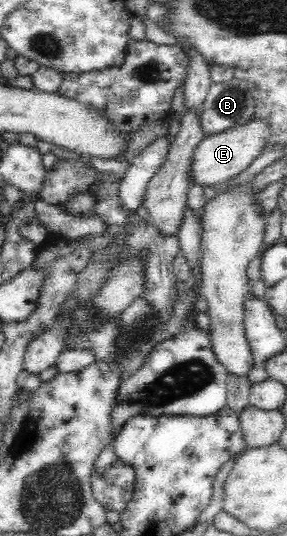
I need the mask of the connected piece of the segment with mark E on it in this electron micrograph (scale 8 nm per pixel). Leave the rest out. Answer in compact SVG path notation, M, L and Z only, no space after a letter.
M251 118L245 124L239 124L239 126L231 126L221 133L215 133L205 138L196 146L194 153L190 158L190 180L189 184L195 183L199 187L217 187L219 184L225 184L225 182L233 179L239 175L240 172L246 170L246 168L257 158L264 149L264 144L270 135L270 125L263 120L257 120Z

